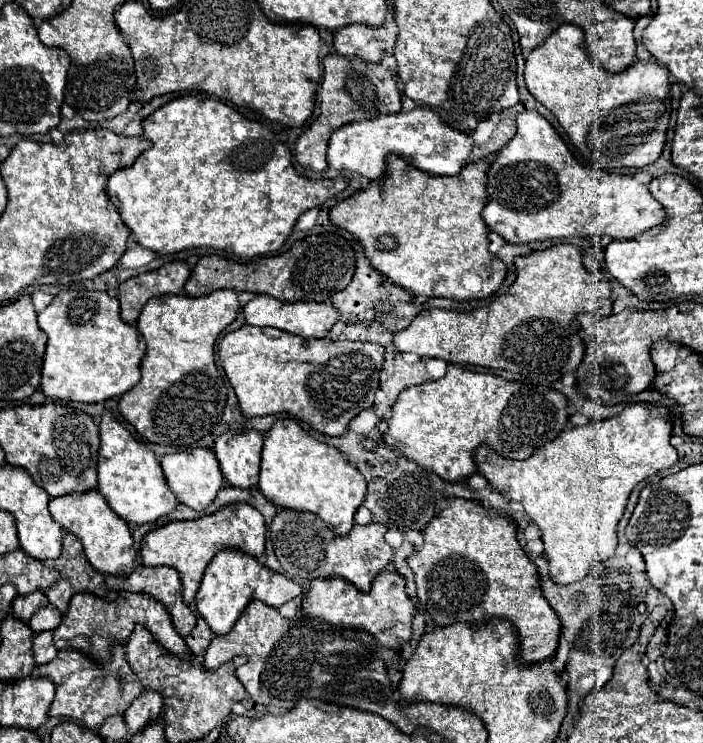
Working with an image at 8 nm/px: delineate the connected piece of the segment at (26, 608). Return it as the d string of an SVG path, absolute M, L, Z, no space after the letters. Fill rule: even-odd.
M32 592L32 594L28 594L28 596L16 596L14 598L14 602L12 602L12 616L14 618L18 618L18 620L22 620L22 622L28 622L30 620L30 616L38 610L38 608L42 608L42 606L46 606L48 604L48 598L46 598L46 594L44 592Z

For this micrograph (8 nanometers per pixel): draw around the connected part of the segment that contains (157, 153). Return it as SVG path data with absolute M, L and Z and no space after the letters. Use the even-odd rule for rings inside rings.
M188 94L188 96L174 98L172 102L164 104L162 108L152 112L148 118L144 118L144 134L142 136L148 138L152 142L152 146L146 152L142 152L132 166L116 170L110 176L110 180L108 180L108 196L110 196L112 204L118 206L120 214L122 214L122 220L126 222L126 226L136 236L136 242L140 246L160 254L160 256L174 254L174 252L188 250L188 248L216 248L216 250L220 250L220 252L224 252L228 256L238 256L238 258L256 258L256 256L276 252L288 240L288 236L290 236L290 232L292 232L292 228L294 228L300 214L304 214L306 210L310 210L314 206L324 204L330 196L336 196L338 192L342 192L350 182L350 178L346 178L346 176L338 176L338 178L332 178L332 180L310 180L310 178L298 174L294 170L294 166L292 166L290 148L284 142L280 142L278 136L266 124L244 118L238 110L234 110L232 106L228 106L222 100L212 98L212 96L200 98L200 96Z

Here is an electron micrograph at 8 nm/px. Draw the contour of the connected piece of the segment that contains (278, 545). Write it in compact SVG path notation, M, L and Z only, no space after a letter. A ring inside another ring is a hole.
M282 508L272 524L270 524L270 540L274 544L274 552L282 568L294 580L314 580L320 576L338 576L352 582L360 592L368 592L374 576L384 570L392 562L392 546L384 540L386 534L384 524L368 524L368 526L354 526L350 534L338 536L334 534L328 524L306 510L292 510Z

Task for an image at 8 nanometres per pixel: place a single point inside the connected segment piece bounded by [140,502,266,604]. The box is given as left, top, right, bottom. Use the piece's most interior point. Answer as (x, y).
(188, 545)

